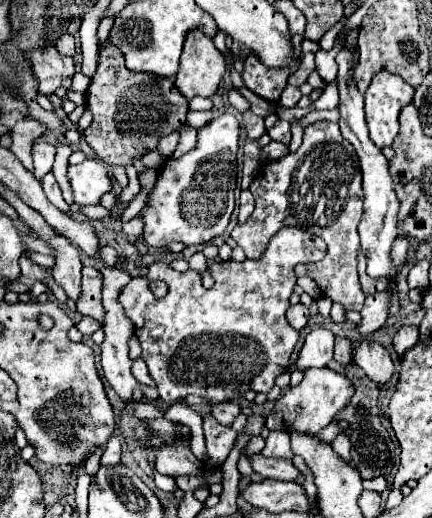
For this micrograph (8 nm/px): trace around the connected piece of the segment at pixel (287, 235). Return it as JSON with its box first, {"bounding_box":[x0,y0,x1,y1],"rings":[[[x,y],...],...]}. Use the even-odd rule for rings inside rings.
{"bounding_box":[119,227,325,403],"rings":[[[283,227],[279,229],[279,233],[275,233],[275,237],[271,237],[269,241],[269,247],[263,251],[263,255],[259,259],[245,259],[241,263],[233,261],[233,259],[227,259],[227,261],[219,261],[219,263],[211,263],[209,265],[209,275],[213,277],[215,285],[211,289],[205,289],[203,287],[203,281],[201,281],[201,275],[197,271],[185,271],[185,273],[179,273],[175,269],[171,269],[167,263],[153,263],[149,267],[149,275],[147,277],[135,277],[131,279],[131,283],[127,285],[127,289],[123,289],[123,297],[119,297],[119,301],[123,301],[123,307],[125,307],[125,313],[127,317],[131,319],[131,323],[135,325],[137,333],[139,333],[139,341],[141,341],[141,347],[143,347],[143,361],[147,363],[147,369],[149,369],[149,375],[151,379],[155,381],[159,393],[161,393],[161,399],[167,401],[167,403],[175,403],[175,401],[181,401],[185,399],[189,393],[197,393],[201,395],[203,399],[207,399],[209,403],[223,403],[223,401],[229,401],[229,399],[235,399],[237,395],[243,395],[247,391],[257,391],[257,393],[267,393],[273,385],[275,385],[275,377],[285,373],[287,367],[289,367],[289,357],[293,353],[293,347],[297,345],[299,341],[299,333],[287,323],[285,319],[285,311],[289,309],[289,297],[293,293],[293,287],[295,287],[295,265],[297,263],[303,263],[303,261],[321,261],[325,257],[325,241],[321,237],[315,237],[299,227]],[[149,281],[165,281],[167,283],[167,295],[163,299],[155,299],[155,295],[151,293],[149,289]]]}

